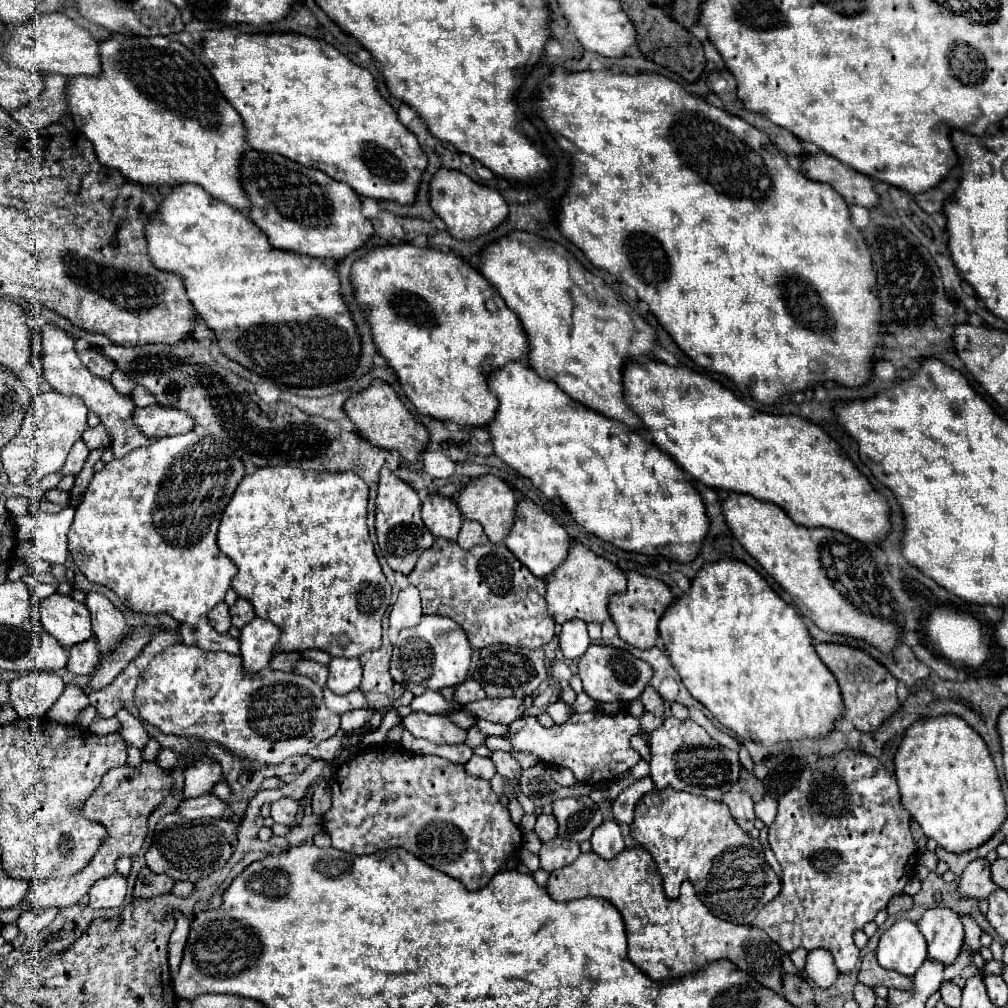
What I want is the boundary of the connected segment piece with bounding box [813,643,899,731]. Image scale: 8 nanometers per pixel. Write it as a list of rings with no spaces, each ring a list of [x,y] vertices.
[[[815,643],[813,647],[819,659],[827,665],[827,669],[835,675],[839,683],[841,697],[845,703],[843,717],[851,721],[859,731],[879,729],[879,725],[899,707],[897,679],[885,669],[885,665],[879,665],[871,655],[867,655],[859,647],[847,643]]]

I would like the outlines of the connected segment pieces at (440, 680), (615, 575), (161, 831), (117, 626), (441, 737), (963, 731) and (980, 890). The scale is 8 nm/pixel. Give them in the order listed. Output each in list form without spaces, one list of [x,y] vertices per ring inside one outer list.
[[[423,615],[419,625],[403,629],[397,637],[391,657],[391,677],[409,689],[413,695],[423,695],[427,689],[439,691],[463,683],[471,667],[471,645],[463,629],[449,617]]]
[[[573,541],[567,559],[563,561],[563,565],[559,565],[559,569],[555,569],[555,573],[545,577],[545,583],[547,583],[545,601],[547,601],[549,615],[553,617],[555,623],[565,623],[571,619],[581,619],[585,623],[591,621],[603,623],[605,619],[609,619],[607,613],[609,595],[623,593],[627,579],[625,573],[619,567],[615,567],[611,561],[593,553],[583,543]]]
[[[179,813],[167,815],[157,823],[155,839],[149,851],[145,853],[147,867],[153,873],[165,873],[175,881],[191,881],[197,883],[209,877],[213,871],[223,869],[237,847],[237,831],[239,823],[231,819],[203,819],[189,821]]]
[[[85,591],[85,605],[93,617],[93,635],[99,643],[99,649],[103,653],[113,649],[119,639],[129,631],[121,611],[105,595],[95,591]]]
[[[411,713],[403,717],[403,727],[413,735],[427,739],[431,743],[447,743],[447,745],[461,745],[465,743],[467,731],[453,725],[443,715],[429,715],[429,713]]]
[[[927,717],[905,729],[895,753],[901,805],[943,849],[963,853],[983,845],[1005,821],[1005,797],[985,741],[959,717]]]
[[[987,859],[971,861],[959,877],[959,893],[963,897],[985,899],[991,893],[995,893],[995,889],[997,889],[997,885],[991,881]]]

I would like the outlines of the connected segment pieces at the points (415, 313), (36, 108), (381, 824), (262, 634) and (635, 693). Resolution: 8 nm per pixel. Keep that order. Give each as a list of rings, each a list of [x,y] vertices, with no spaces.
[[[387,243],[369,249],[353,263],[351,285],[355,301],[369,311],[369,329],[379,355],[395,371],[401,389],[415,409],[433,419],[449,419],[459,427],[485,427],[497,409],[497,399],[487,389],[487,373],[509,361],[523,361],[527,353],[527,337],[521,323],[497,289],[465,259],[411,243]]]
[[[45,75],[45,91],[29,105],[11,111],[11,119],[17,121],[21,127],[35,131],[59,121],[59,117],[67,109],[65,83],[67,77],[63,75]]]
[[[381,747],[373,753],[357,753],[337,769],[329,787],[333,801],[331,809],[323,815],[323,829],[329,833],[335,849],[369,855],[391,847],[403,847],[433,869],[459,879],[469,891],[485,887],[493,875],[505,869],[507,859],[517,855],[523,847],[519,825],[511,821],[507,807],[493,795],[490,782],[469,777],[463,765],[435,755],[413,755],[391,747]]]
[[[255,617],[251,623],[247,623],[241,629],[241,637],[239,637],[243,667],[253,673],[269,667],[279,637],[281,637],[281,629],[267,619]]]
[[[591,643],[589,649],[583,653],[583,657],[579,659],[579,677],[583,681],[583,691],[593,701],[599,701],[599,703],[635,701],[643,693],[651,675],[653,675],[653,669],[645,661],[641,661],[641,659],[633,657],[629,651],[617,649],[617,647]]]

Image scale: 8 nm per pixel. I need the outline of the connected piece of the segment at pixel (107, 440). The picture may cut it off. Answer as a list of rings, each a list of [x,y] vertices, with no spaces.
[[[99,425],[99,427],[95,427],[95,429],[87,429],[87,431],[83,433],[83,441],[85,441],[85,445],[87,445],[89,449],[111,445],[111,437],[107,435],[107,431],[105,431],[103,425]]]

